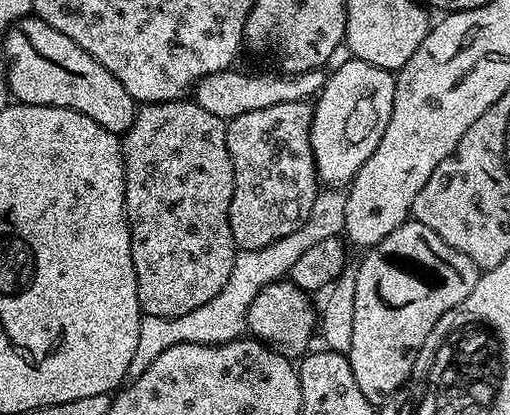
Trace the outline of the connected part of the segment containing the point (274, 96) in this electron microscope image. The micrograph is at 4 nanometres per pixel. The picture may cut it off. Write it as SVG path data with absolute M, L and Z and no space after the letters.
M236 70L219 71L200 79L194 88L194 102L206 109L206 113L214 113L214 117L227 121L242 117L242 113L254 113L254 109L270 109L270 105L311 100L324 88L326 78L323 70L279 73L280 75L243 75Z

